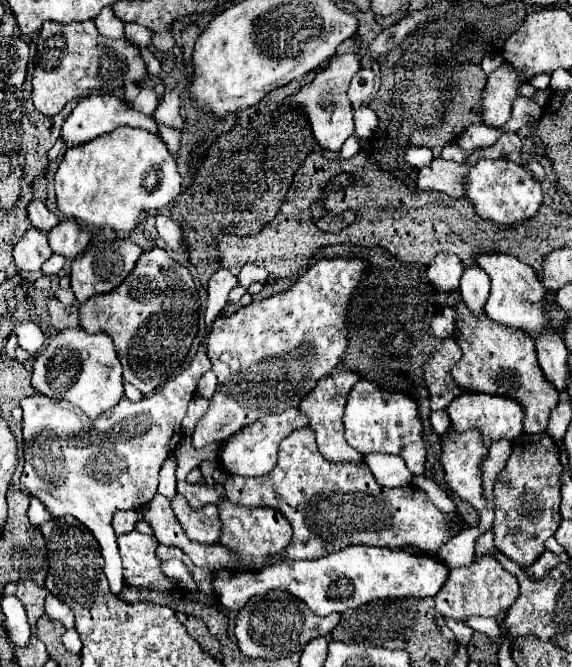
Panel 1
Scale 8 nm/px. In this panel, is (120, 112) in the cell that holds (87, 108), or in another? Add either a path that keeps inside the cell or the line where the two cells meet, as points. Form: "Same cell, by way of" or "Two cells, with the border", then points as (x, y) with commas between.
Same cell, by way of (105, 112)

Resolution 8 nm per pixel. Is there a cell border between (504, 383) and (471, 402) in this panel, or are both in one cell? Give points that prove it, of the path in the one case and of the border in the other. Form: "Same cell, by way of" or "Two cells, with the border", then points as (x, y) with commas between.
Two cells, with the border (469, 392), (484, 392), (491, 393), (494, 395), (507, 395), (508, 397), (513, 397), (514, 399), (517, 399), (524, 406), (524, 433)

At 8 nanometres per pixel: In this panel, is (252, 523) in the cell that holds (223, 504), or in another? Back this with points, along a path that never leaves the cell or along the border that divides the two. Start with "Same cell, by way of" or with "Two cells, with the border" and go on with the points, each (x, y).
Same cell, by way of (239, 512)

